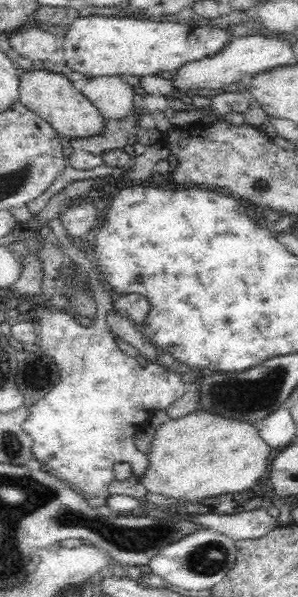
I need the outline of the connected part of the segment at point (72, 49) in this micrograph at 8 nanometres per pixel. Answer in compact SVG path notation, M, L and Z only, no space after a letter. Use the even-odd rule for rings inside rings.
M81 16L66 27L63 37L61 48L66 66L88 78L124 75L141 78L162 70L173 73L194 60L216 55L231 39L229 31L214 26L128 16Z

